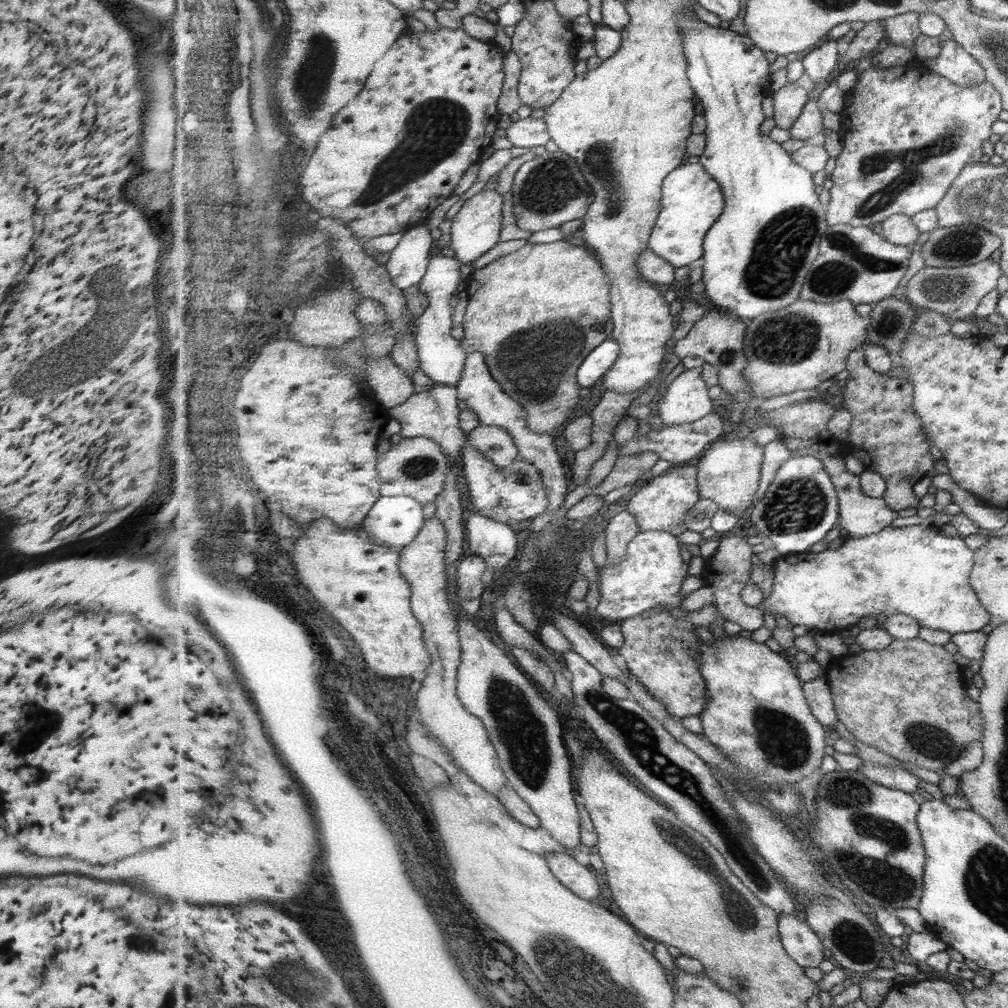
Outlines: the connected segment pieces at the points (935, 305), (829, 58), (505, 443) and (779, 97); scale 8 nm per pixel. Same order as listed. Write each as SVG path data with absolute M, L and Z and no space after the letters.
M989 258L979 264L959 268L925 266L911 277L901 294L919 309L934 310L949 321L965 321L975 318L982 298L997 288L996 282L1002 277L1000 265Z
M837 40L827 41L803 58L805 76L811 79L818 89L826 85L827 78L840 64L841 55L837 46Z
M480 425L467 435L469 445L502 470L521 457L514 438L501 427Z
M801 81L787 83L777 90L774 99L774 115L776 126L791 130L802 116L805 105L810 101L809 92L803 88Z

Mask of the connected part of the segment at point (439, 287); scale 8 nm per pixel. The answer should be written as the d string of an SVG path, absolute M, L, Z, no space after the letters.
M446 255L431 257L427 274L423 277L420 289L424 292L429 308L418 318L416 345L418 346L421 368L434 380L435 384L453 385L462 379L463 369L466 367L468 352L462 342L454 337L455 307L451 306L451 296L457 294L457 288L463 280L461 276L461 261Z

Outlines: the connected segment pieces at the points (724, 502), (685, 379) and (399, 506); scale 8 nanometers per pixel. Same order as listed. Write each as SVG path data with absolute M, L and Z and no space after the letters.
M748 438L713 443L697 465L700 497L716 502L720 509L734 512L739 516L747 508L752 510L759 501L757 490L761 482L763 456L765 456L763 446Z
M703 367L684 370L667 387L658 405L664 427L697 422L713 413L709 387L703 378Z
M382 496L361 527L379 545L403 549L415 542L426 523L423 505L412 496Z

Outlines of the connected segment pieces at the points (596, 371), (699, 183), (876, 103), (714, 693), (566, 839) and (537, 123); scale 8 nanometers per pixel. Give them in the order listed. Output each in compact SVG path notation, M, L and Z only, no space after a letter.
M615 339L602 342L583 362L578 372L578 381L583 387L595 386L615 366L621 345Z
M700 162L685 163L671 172L664 180L662 193L662 212L654 226L649 248L676 268L689 266L704 258L707 233L723 215L726 194L719 181Z
M917 59L903 66L893 66L889 69L869 68L858 76L858 84L851 90L847 97L846 107L841 112L844 134L844 148L837 159L833 162L829 170L829 178L833 182L830 191L830 200L826 206L827 221L830 226L843 224L872 227L882 224L889 217L894 215L906 215L911 218L924 210L934 209L943 200L943 197L950 190L955 179L961 174L961 171L969 166L979 162L981 156L981 142L988 140L991 134L991 122L997 121L997 114L1003 107L1000 93L994 89L994 86L983 81L975 87L963 87L955 82L933 73L925 68Z
M727 635L711 644L700 644L699 661L707 683L707 705L700 714L702 735L742 772L752 772L762 780L795 785L823 766L825 738L832 734L814 715L806 698L804 683L798 677L794 661L782 651L773 652L767 644L750 637Z
M466 615L457 616L459 621L460 639L462 640L462 663L458 670L458 695L466 709L479 718L487 729L489 740L494 744L498 752L503 772L506 773L509 786L515 789L521 798L535 811L540 818L541 826L548 830L559 844L572 849L582 844L582 820L578 809L578 801L575 800L573 790L577 786L571 786L573 780L573 764L568 748L563 742L563 726L557 718L559 714L553 710L549 700L541 696L541 692L535 686L533 679L525 676L524 670L519 670L511 658L505 654L506 649L493 644L489 634L479 630Z
M526 117L511 124L506 130L507 139L515 147L537 148L547 146L552 136L547 122L543 118Z

